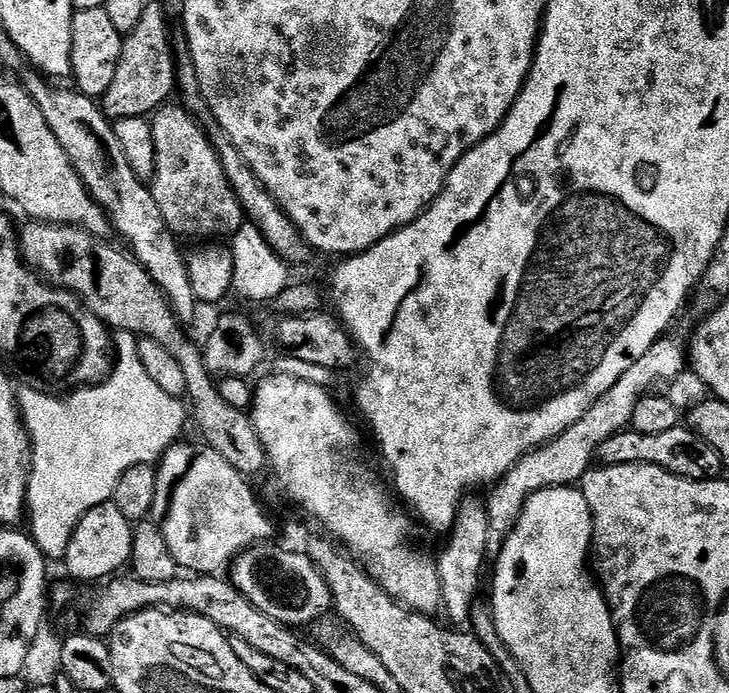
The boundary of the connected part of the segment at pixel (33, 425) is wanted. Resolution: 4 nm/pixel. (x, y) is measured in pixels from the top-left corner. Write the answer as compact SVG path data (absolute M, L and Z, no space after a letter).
M116 332L114 352L118 359L107 378L67 394L49 394L36 388L20 388L18 403L24 418L24 429L32 442L32 473L28 476L29 489L35 490L30 504L30 535L49 561L63 561L70 546L71 536L84 515L118 486L118 478L139 464L155 465L164 453L181 439L186 408L175 396L166 394L138 358L138 340L130 332Z

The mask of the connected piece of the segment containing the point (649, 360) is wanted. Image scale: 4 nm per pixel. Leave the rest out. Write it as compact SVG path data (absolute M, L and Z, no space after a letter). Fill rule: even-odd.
M673 334L665 335L654 342L606 394L602 394L598 401L562 435L556 436L551 442L543 444L532 452L528 452L512 467L502 479L498 480L490 489L486 498L487 506L487 552L488 558L495 560L500 556L509 534L516 528L518 518L525 502L542 489L569 487L579 483L581 477L593 465L602 442L614 434L625 431L632 423L634 406L642 397L657 387L659 380L671 382L686 368L686 344Z

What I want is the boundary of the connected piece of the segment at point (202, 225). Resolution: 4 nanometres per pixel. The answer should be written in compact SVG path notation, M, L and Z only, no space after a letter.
M161 106L151 117L156 169L150 187L166 226L177 237L231 237L246 222L244 208L224 173L220 155L203 124L183 106Z

